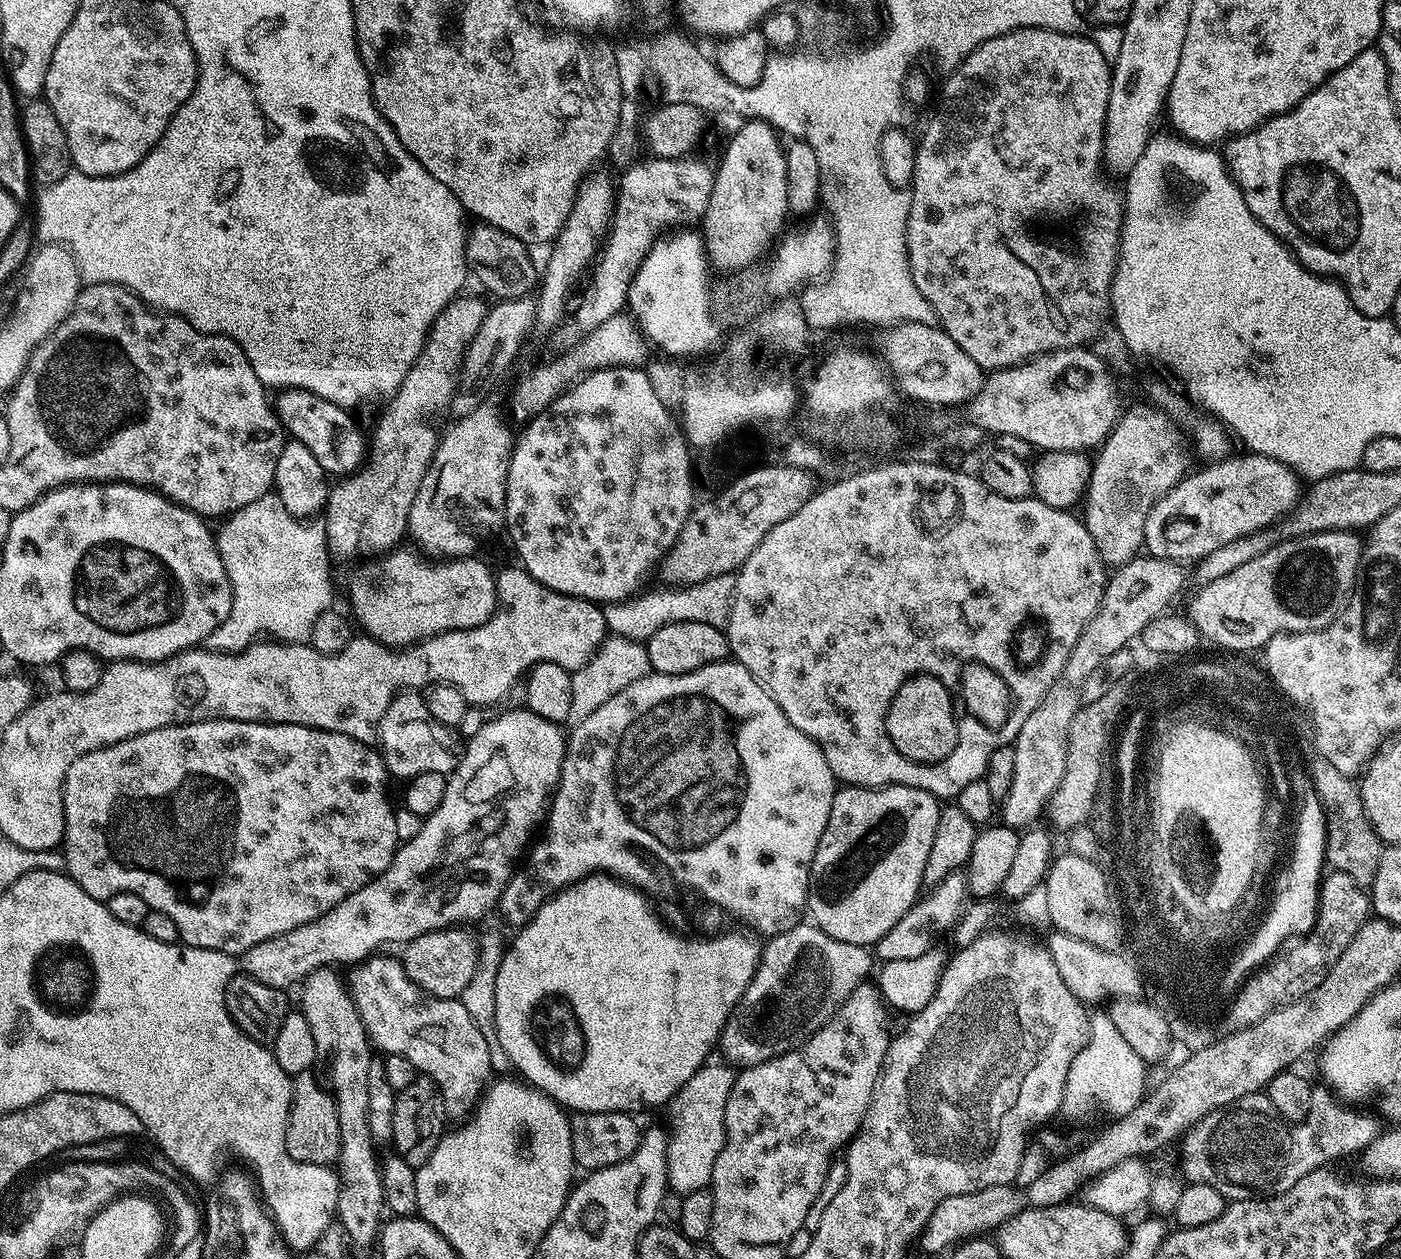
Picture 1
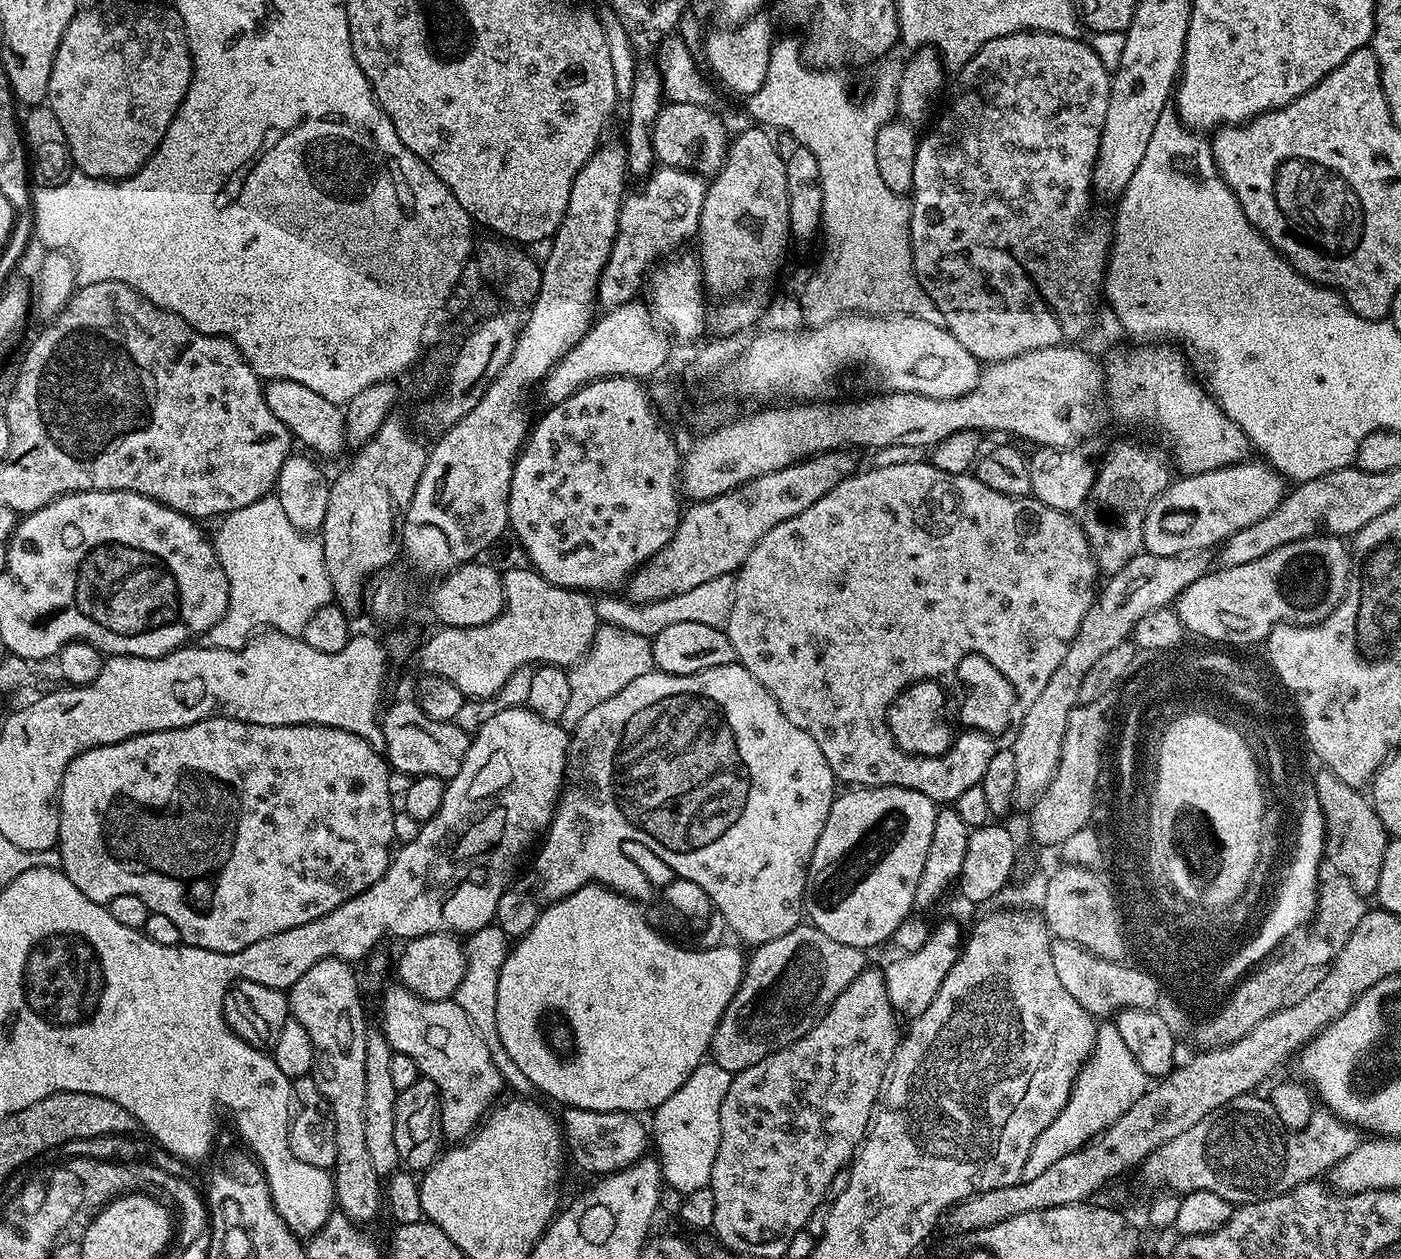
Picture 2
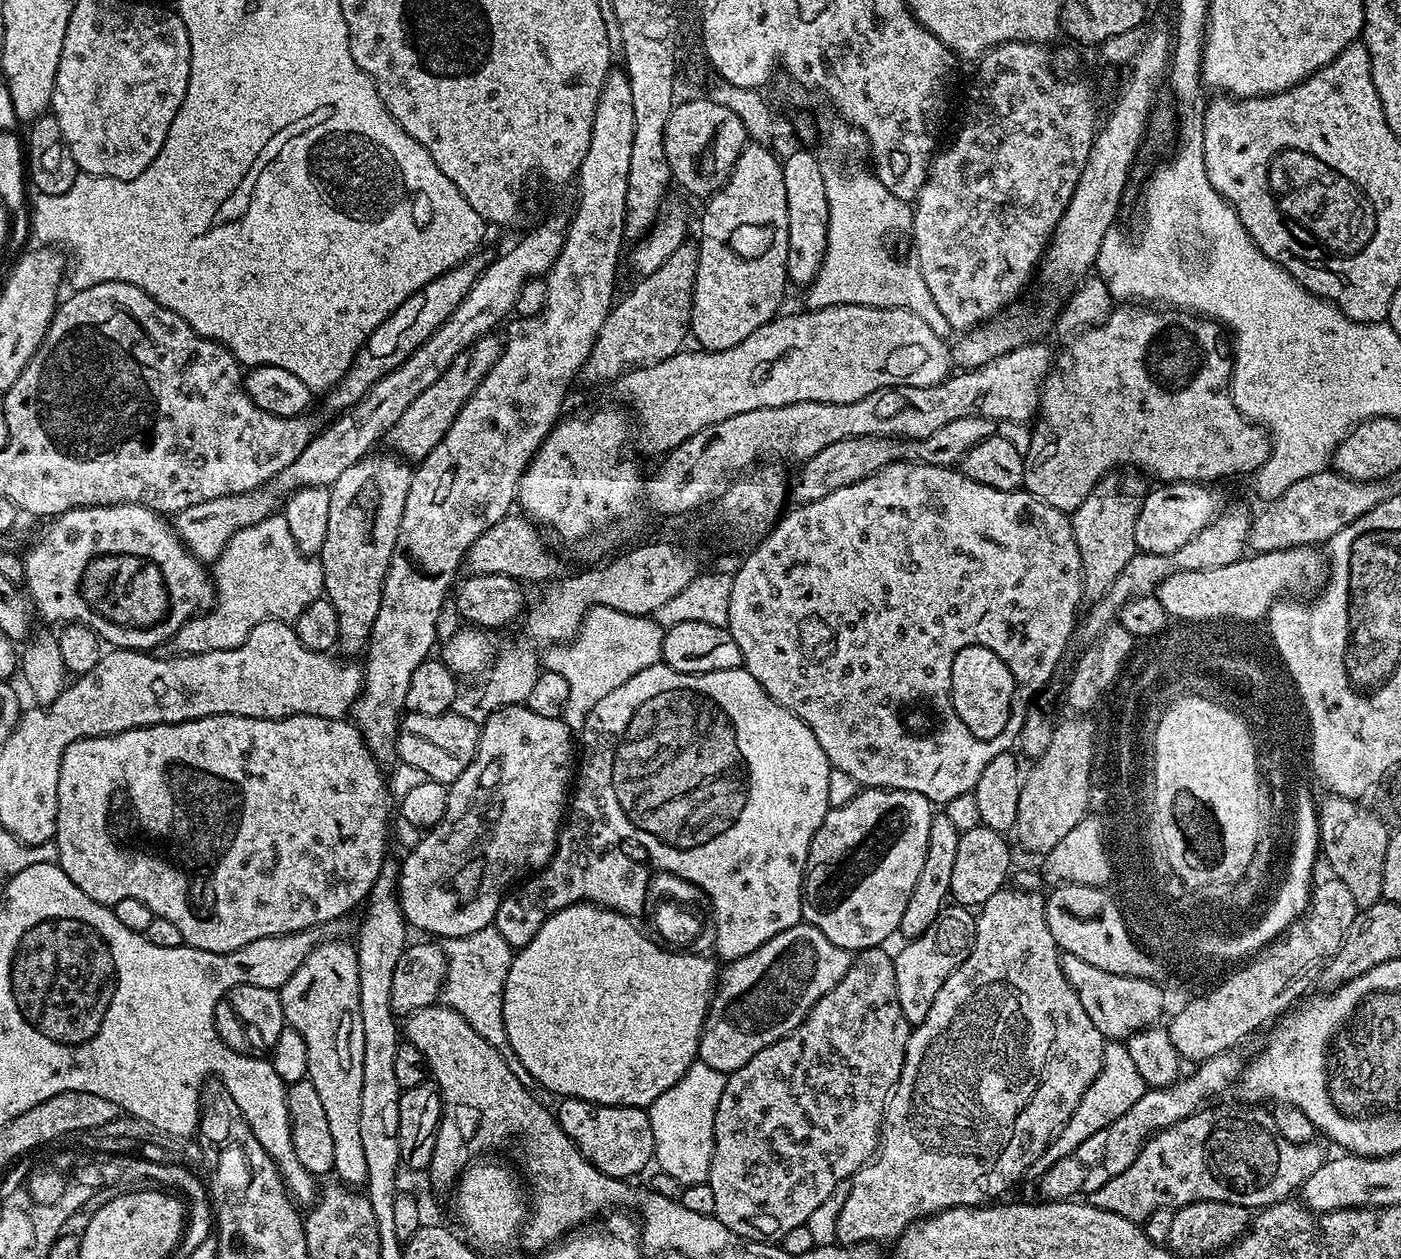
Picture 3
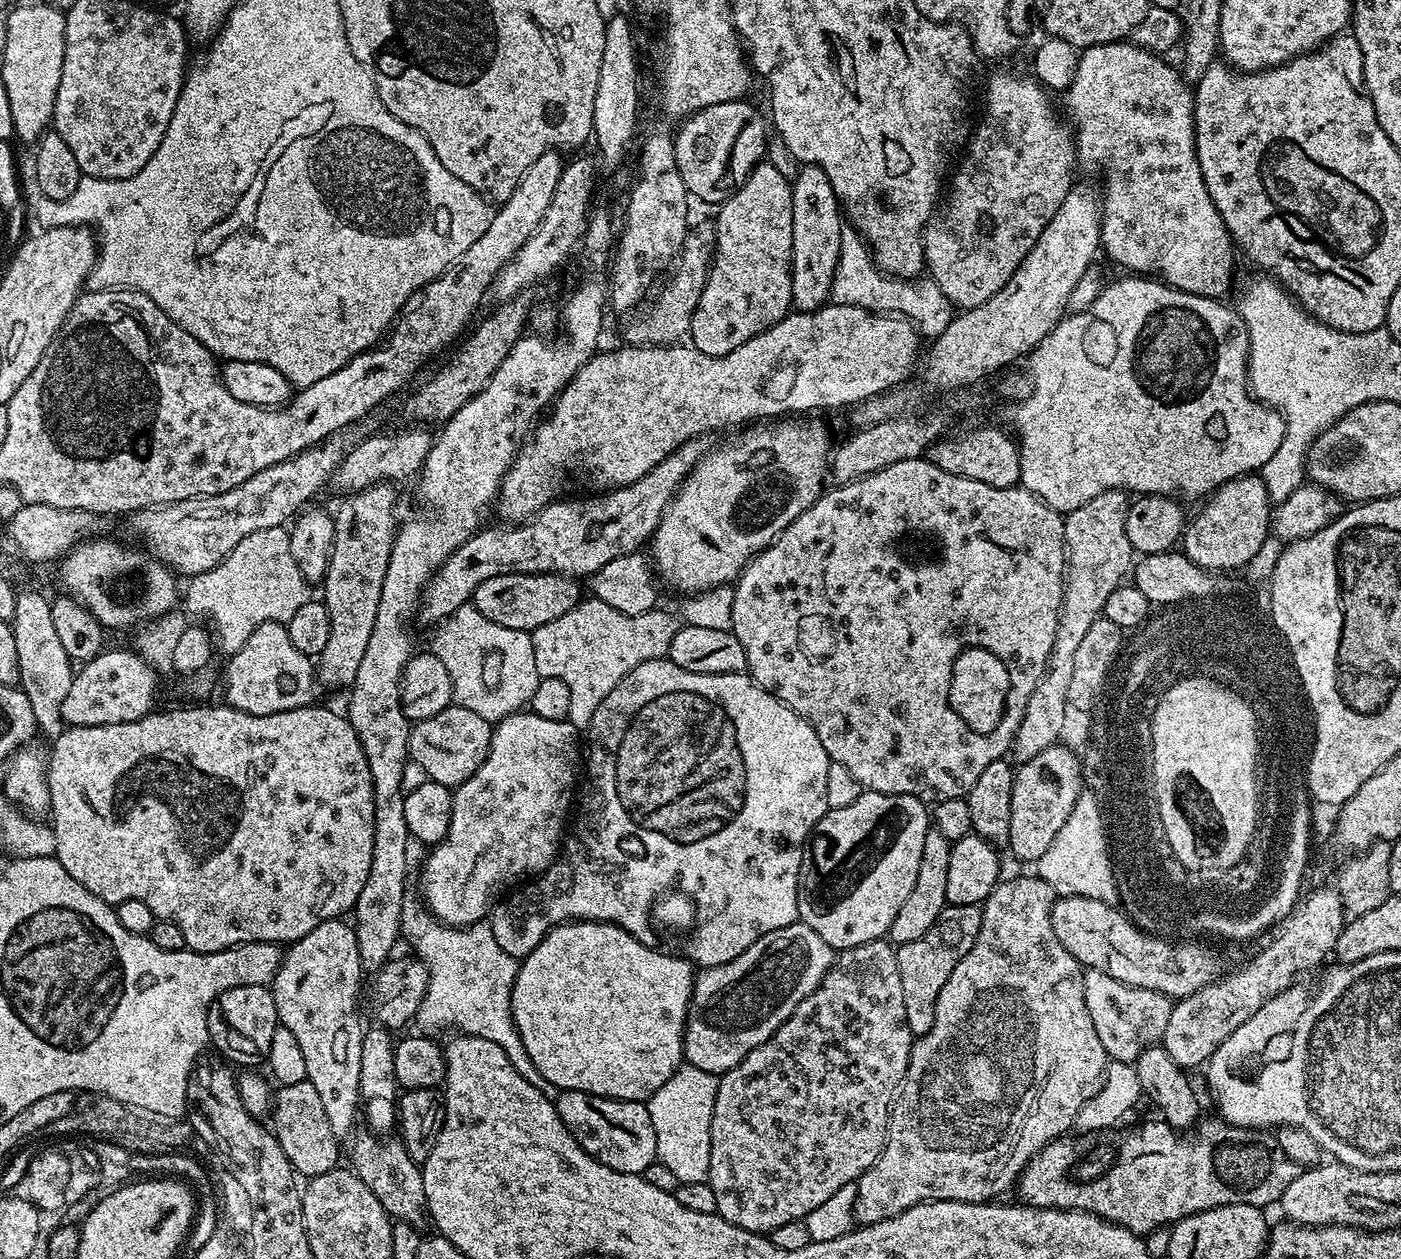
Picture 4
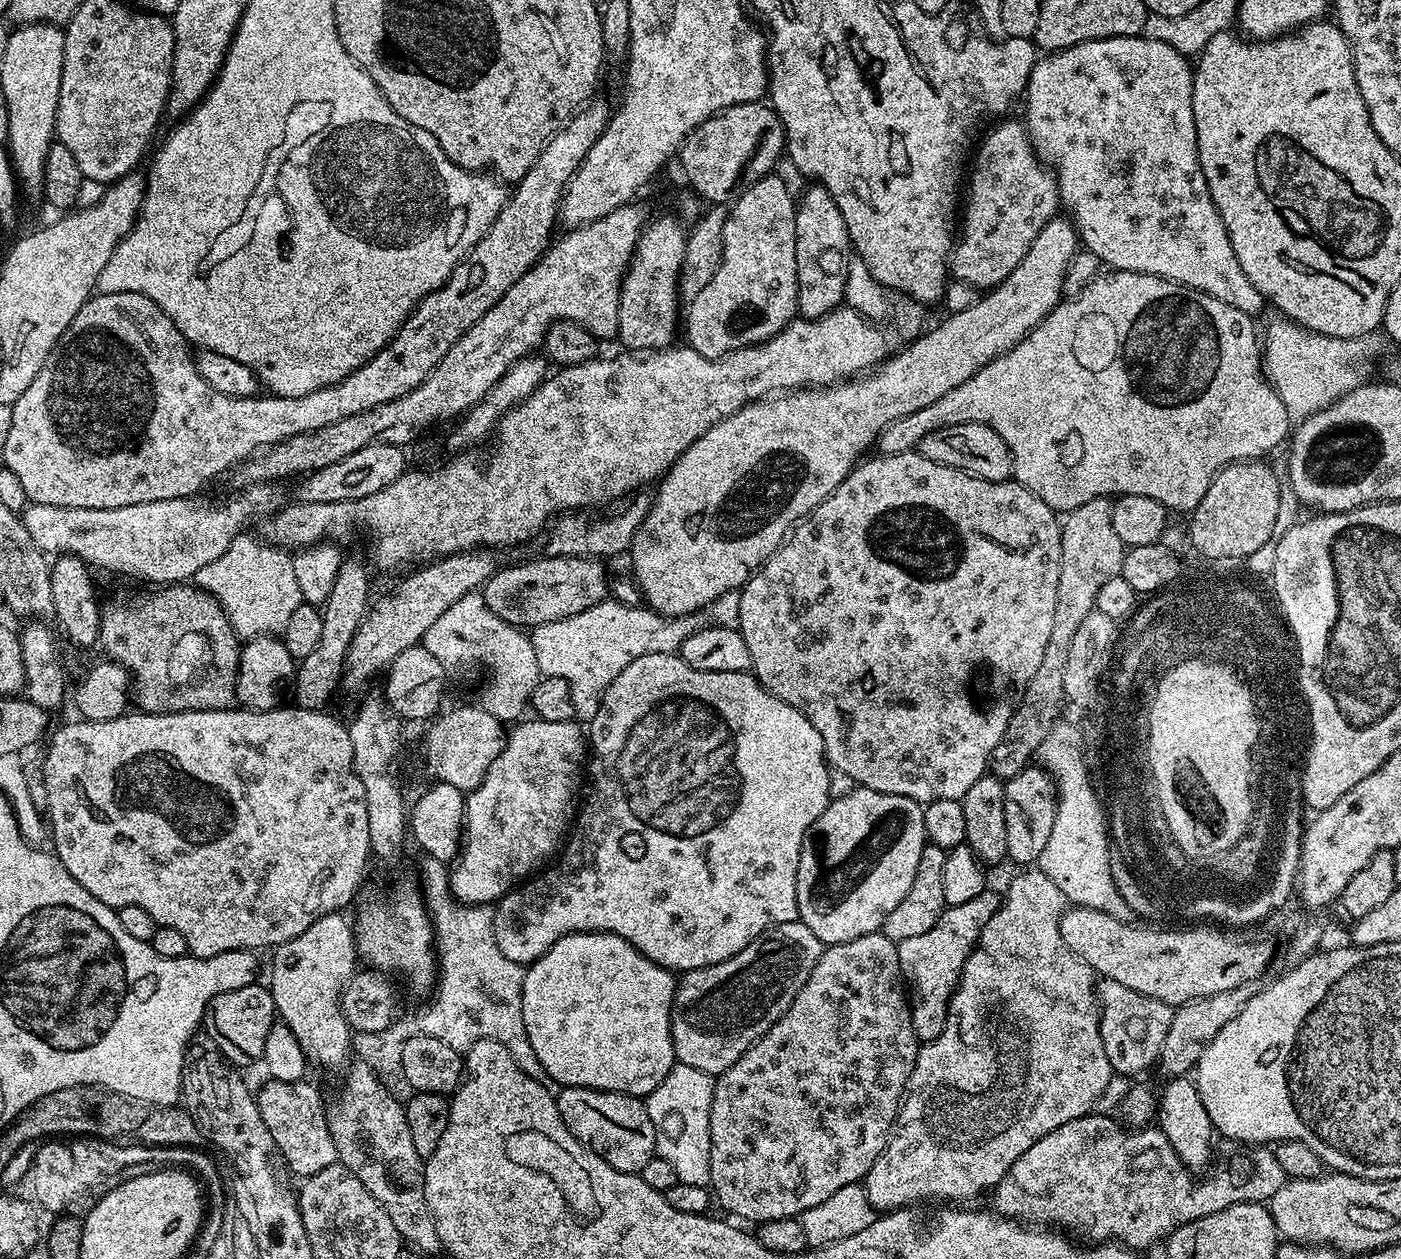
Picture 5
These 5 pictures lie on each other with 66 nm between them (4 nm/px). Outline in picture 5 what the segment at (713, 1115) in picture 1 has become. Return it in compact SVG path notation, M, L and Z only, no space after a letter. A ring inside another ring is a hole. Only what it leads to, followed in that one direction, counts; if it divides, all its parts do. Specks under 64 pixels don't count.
M675 1063L666 1078L646 1097L650 1122L654 1122L656 1155L674 1166L681 1184L708 1188L710 1178L710 1106L716 1089L709 1072Z

